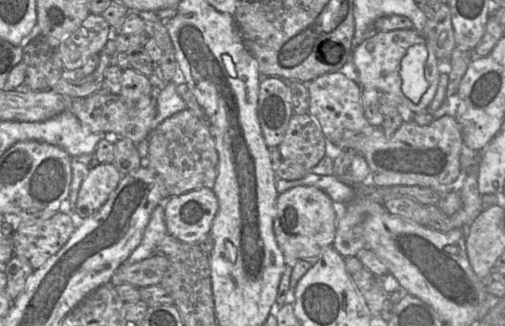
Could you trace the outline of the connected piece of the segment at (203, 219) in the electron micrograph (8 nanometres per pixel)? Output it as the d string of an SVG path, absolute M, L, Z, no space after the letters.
M201 188L164 202L168 234L186 244L197 244L211 234L219 204L212 189Z

